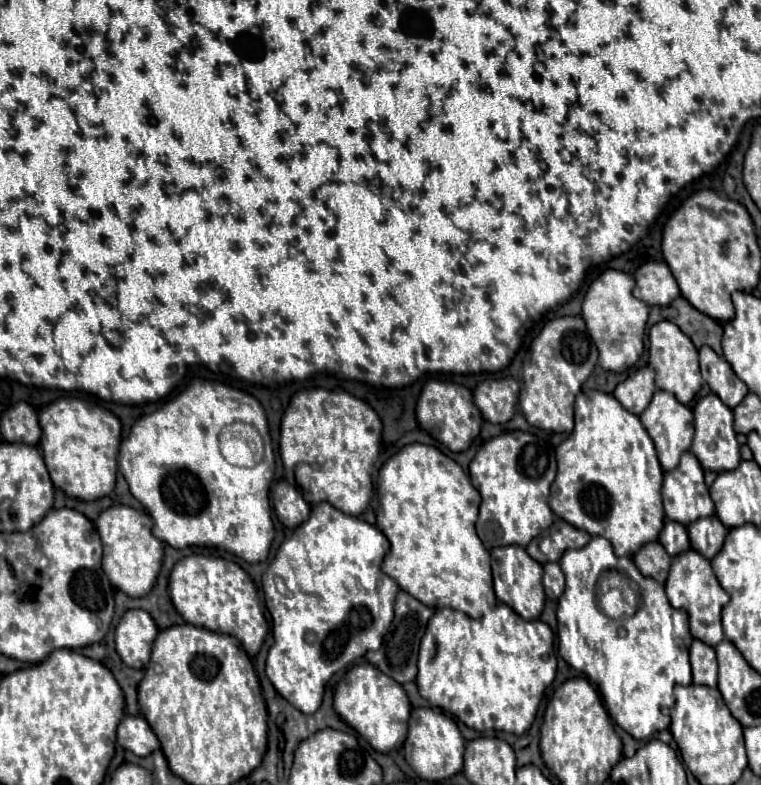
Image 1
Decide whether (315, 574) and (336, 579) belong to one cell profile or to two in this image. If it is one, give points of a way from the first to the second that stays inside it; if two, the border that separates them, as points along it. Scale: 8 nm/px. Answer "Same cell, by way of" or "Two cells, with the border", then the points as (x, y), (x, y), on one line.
Same cell, by way of (316, 575)

